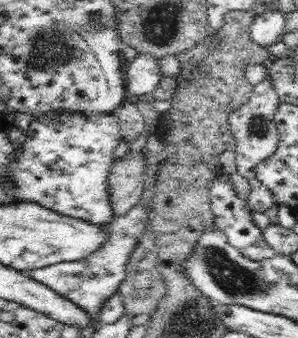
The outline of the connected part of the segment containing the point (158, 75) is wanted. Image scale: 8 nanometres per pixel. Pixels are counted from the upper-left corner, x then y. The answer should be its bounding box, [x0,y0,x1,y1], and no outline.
[125,54,163,98]

